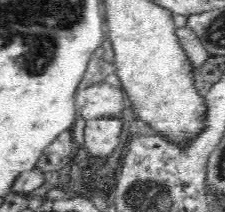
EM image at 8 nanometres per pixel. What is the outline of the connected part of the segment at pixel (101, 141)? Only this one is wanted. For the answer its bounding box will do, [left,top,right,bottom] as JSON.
[83,118,121,158]

